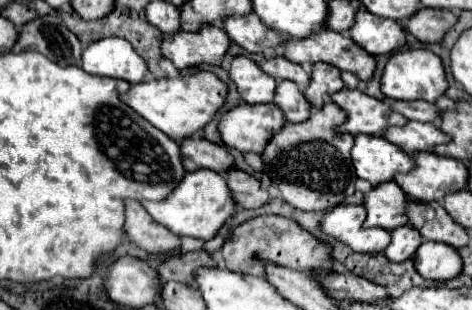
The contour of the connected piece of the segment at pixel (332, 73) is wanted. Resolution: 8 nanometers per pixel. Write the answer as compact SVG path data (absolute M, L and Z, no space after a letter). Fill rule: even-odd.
M315 63L313 71L311 71L311 83L305 87L303 95L309 101L311 107L321 107L331 93L339 91L345 87L345 83L341 81L341 71L333 65L327 63Z

